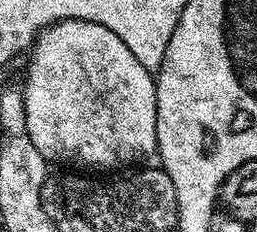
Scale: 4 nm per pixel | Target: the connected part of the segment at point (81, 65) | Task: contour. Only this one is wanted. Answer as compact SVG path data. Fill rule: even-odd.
M59 20L49 23L36 36L32 48L32 61L28 64L28 77L22 83L24 93L24 109L26 110L26 126L28 127L28 137L34 146L38 146L38 154L44 156L45 161L69 160L69 165L76 166L81 160L84 164L90 164L91 169L108 168L113 164L116 170L124 170L129 166L135 165L136 152L140 156L148 156L157 151L156 146L156 82L149 65L138 62L134 54L130 54L130 46L114 34L114 30L106 30L106 26L98 26L98 22L86 22L85 20Z

